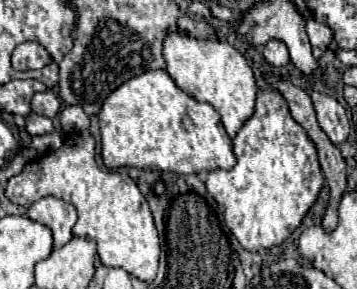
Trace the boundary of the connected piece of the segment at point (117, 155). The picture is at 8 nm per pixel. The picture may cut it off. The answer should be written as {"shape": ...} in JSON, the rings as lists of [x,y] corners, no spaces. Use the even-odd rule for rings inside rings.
{"shape":[[[148,70],[120,84],[104,100],[98,120],[102,162],[110,170],[134,166],[140,170],[198,174],[216,168],[230,170],[236,164],[232,140],[220,122],[220,114],[210,104],[198,102],[178,88],[166,70]]]}

